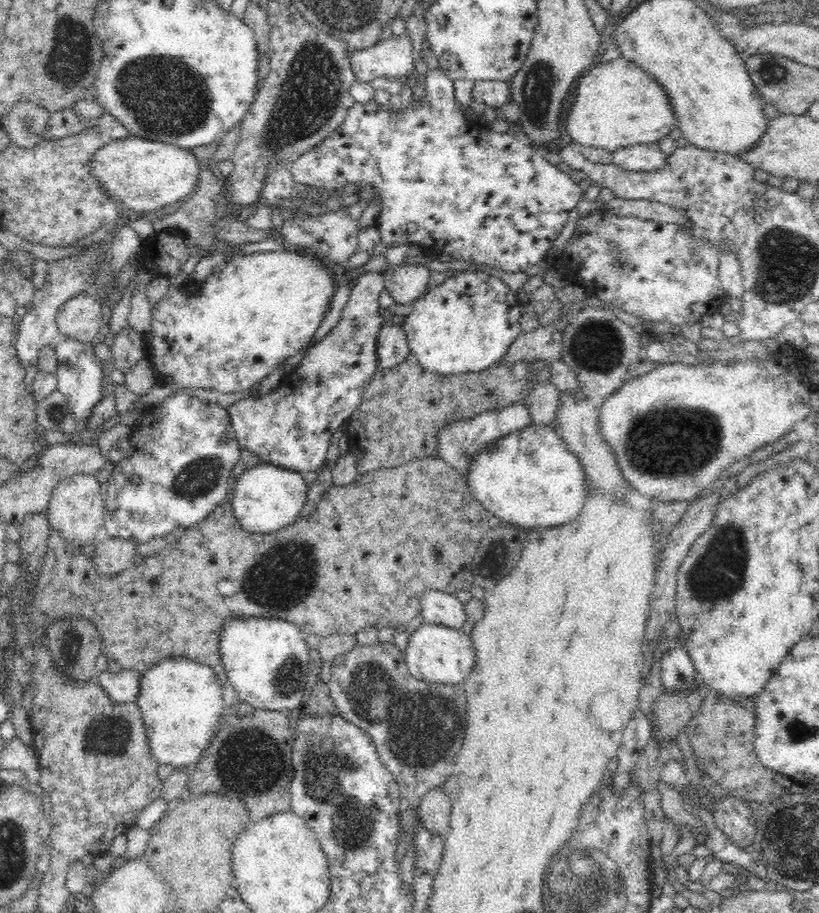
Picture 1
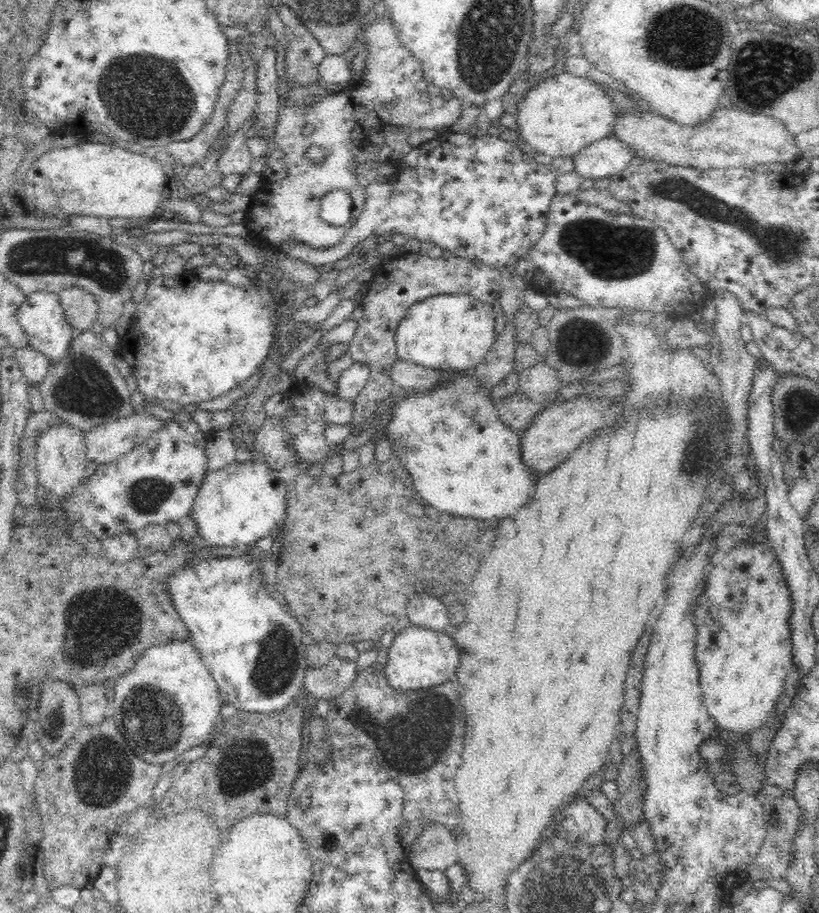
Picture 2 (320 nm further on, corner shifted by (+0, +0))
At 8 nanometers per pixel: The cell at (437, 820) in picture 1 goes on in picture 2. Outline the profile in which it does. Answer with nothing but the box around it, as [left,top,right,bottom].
[407,824,459,871]

